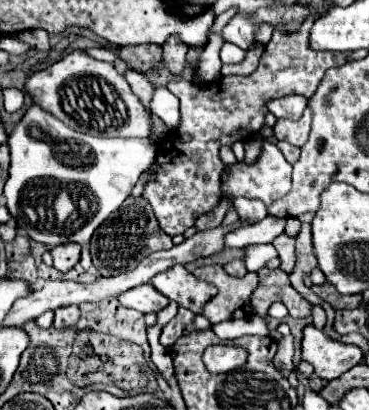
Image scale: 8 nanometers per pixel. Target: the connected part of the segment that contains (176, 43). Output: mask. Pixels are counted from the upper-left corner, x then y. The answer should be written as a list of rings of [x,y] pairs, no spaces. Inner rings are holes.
[[[171,35],[165,43],[163,43],[163,63],[165,67],[177,77],[181,75],[181,71],[185,69],[187,61],[185,61],[185,53],[187,53],[189,45],[185,45],[179,37]]]

